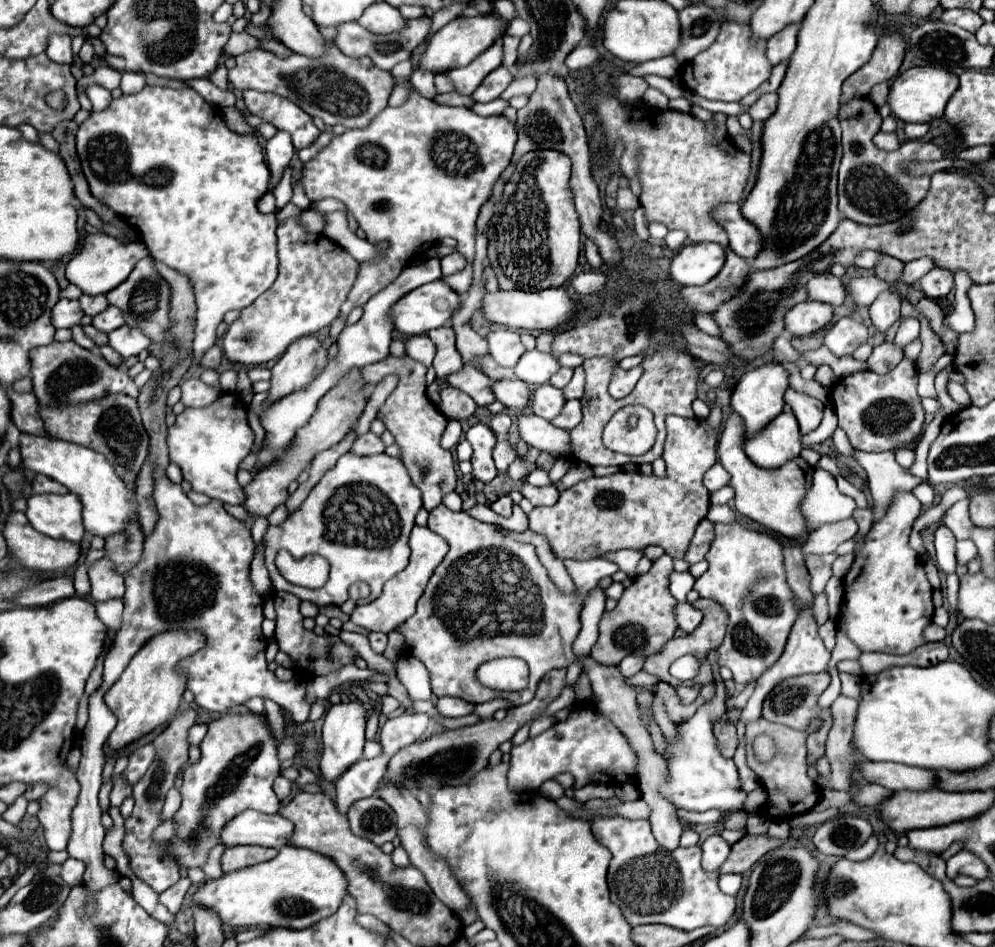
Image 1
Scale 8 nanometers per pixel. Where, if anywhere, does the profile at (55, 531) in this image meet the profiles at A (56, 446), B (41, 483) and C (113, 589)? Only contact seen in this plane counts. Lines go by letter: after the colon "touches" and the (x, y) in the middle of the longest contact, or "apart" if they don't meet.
A: touches (81, 511)
B: touches (49, 493)
C: apart

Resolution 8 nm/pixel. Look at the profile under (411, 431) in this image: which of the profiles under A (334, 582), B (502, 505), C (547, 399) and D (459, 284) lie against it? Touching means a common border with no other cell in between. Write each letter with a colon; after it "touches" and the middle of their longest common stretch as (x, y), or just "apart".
A: touches (412, 480)
B: apart
C: apart
D: apart

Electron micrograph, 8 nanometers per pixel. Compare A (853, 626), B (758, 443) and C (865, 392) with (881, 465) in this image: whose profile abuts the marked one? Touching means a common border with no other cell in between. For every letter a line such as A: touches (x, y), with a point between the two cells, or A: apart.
A: touches (890, 502)
B: apart
C: touches (873, 452)

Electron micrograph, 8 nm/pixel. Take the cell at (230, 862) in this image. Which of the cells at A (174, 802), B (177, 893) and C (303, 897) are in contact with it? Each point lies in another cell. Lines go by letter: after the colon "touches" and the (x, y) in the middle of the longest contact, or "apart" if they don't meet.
A: apart
B: apart
C: touches (254, 864)

